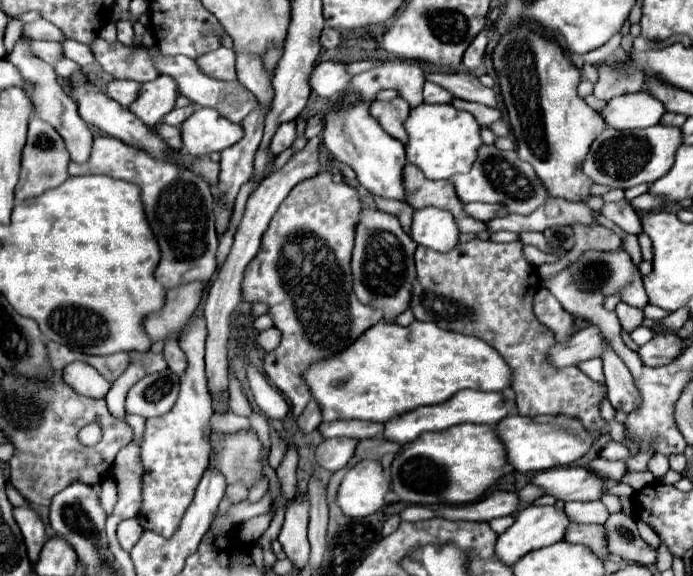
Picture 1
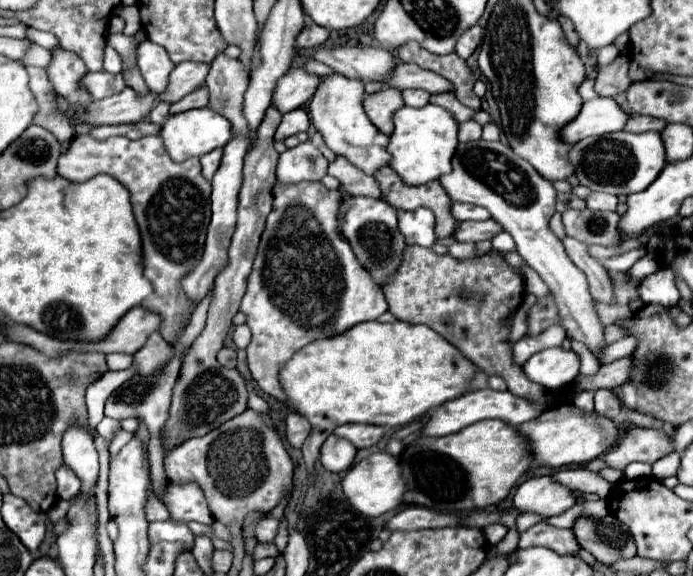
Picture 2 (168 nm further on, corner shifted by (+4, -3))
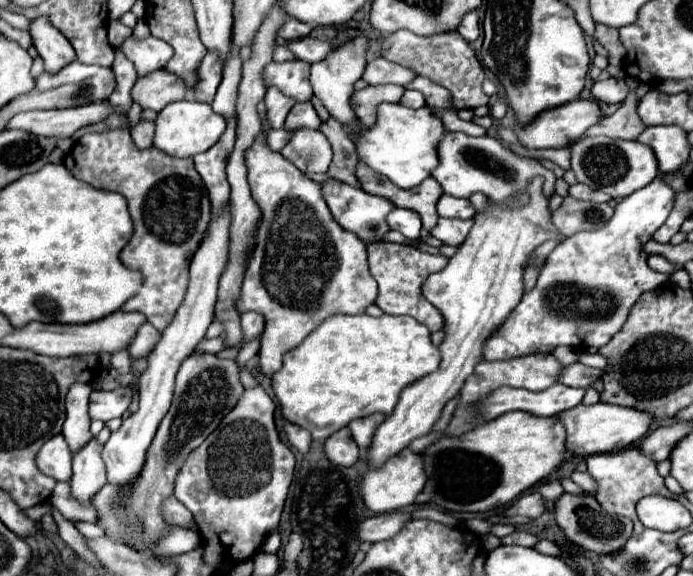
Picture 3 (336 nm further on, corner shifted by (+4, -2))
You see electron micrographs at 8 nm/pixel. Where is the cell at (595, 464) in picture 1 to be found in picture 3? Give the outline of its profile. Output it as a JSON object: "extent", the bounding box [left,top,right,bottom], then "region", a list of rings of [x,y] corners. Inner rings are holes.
{"extent":[538,480,564,502],"region":[[[558,480],[548,482],[548,484],[542,484],[538,490],[540,490],[540,494],[542,494],[542,498],[544,498],[546,502],[554,502],[554,500],[558,500],[558,498],[562,496],[562,492],[564,492]]]}

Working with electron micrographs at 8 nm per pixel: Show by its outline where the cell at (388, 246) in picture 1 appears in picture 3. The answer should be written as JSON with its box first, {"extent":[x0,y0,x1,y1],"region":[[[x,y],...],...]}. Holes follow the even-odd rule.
{"extent":[320,178,394,242],"region":[[[328,178],[326,182],[320,184],[322,186],[322,194],[324,194],[324,200],[334,216],[334,220],[344,228],[344,230],[350,230],[354,234],[358,234],[362,240],[366,242],[372,242],[372,240],[382,240],[382,234],[386,234],[390,228],[386,224],[386,216],[390,214],[390,210],[394,210],[392,202],[384,200],[384,198],[376,198],[360,188],[354,188],[354,186],[348,186],[340,180],[334,180],[334,178]]]}

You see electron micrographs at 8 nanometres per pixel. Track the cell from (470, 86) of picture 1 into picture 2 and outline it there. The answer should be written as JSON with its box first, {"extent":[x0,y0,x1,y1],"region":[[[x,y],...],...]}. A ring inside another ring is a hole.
{"extent":[388,63,454,95],"region":[[[398,63],[392,75],[388,77],[388,85],[396,89],[408,89],[408,87],[418,87],[426,89],[432,95],[438,93],[454,93],[452,83],[448,83],[444,77],[436,75],[434,71],[426,71],[422,67],[416,67],[414,63]]]}

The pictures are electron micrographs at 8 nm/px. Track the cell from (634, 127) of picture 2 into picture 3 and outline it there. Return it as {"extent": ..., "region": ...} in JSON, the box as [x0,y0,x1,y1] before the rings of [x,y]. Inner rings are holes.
{"extent":[582,76,646,140],"region":[[[628,76],[626,83],[630,88],[628,98],[618,106],[618,110],[612,116],[602,118],[596,126],[588,128],[582,138],[588,136],[610,136],[610,138],[622,138],[622,140],[634,140],[640,136],[640,132],[646,128],[637,114],[637,102],[635,91],[639,84],[638,79]]]}

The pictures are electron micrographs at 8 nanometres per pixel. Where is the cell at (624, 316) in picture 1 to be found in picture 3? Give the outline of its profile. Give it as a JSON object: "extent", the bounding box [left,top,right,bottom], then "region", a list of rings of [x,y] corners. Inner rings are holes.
{"extent":[366,178,560,468],"region":[[[532,178],[528,196],[530,202],[520,206],[520,210],[508,210],[508,206],[496,206],[496,202],[488,200],[488,206],[474,216],[474,226],[468,238],[458,246],[458,252],[448,260],[446,268],[424,280],[424,298],[444,316],[444,340],[438,346],[442,356],[440,366],[430,376],[420,378],[420,382],[412,382],[412,386],[400,394],[392,418],[386,418],[378,426],[366,454],[370,468],[380,468],[388,458],[408,448],[412,440],[432,432],[446,402],[460,392],[466,378],[474,372],[474,366],[482,360],[484,342],[518,306],[524,294],[524,264],[530,254],[546,240],[560,240],[560,234],[550,220],[552,214],[548,198],[544,198],[542,192],[542,178]]]}

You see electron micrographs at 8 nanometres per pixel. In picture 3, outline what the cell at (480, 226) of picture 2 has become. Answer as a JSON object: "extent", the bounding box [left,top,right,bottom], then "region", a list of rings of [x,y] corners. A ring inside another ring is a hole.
{"extent":[432,218,472,246],"region":[[[440,218],[436,228],[432,228],[432,236],[438,238],[442,244],[450,244],[450,246],[460,246],[470,228],[472,228],[472,220],[458,220],[458,218]]]}

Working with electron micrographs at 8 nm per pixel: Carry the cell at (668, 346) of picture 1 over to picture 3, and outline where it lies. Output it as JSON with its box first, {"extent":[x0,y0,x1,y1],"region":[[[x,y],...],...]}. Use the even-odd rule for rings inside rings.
{"extent":[560,364,604,388],"region":[[[570,364],[560,372],[560,384],[566,386],[574,386],[574,388],[588,388],[590,382],[594,382],[596,378],[602,378],[604,370],[596,370],[596,368],[588,368],[582,364]]]}

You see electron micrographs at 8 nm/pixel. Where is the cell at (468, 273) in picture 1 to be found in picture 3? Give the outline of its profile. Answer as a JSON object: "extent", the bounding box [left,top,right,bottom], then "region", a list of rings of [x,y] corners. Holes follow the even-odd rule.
{"extent":[368,242,448,332],"region":[[[372,242],[368,244],[368,266],[372,278],[378,282],[378,298],[376,306],[392,316],[408,314],[416,318],[420,324],[426,324],[430,332],[438,332],[444,326],[444,318],[440,312],[422,296],[422,282],[434,270],[442,270],[448,264],[448,258],[440,254],[420,252],[406,244],[392,244],[392,242]]]}

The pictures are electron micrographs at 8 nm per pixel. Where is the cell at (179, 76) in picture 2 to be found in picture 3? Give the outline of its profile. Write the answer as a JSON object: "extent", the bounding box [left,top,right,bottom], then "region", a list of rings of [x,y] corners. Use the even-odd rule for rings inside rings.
{"extent":[132,70,186,112],"region":[[[156,70],[152,74],[146,74],[144,78],[138,78],[132,88],[132,100],[140,104],[142,110],[150,108],[160,112],[166,104],[184,98],[186,98],[184,82],[164,70]]]}

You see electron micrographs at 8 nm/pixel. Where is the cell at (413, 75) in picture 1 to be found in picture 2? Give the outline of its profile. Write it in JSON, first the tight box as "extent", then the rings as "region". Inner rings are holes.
{"extent":[314,47,398,83],"region":[[[336,47],[336,49],[316,49],[314,59],[330,65],[336,73],[348,79],[378,81],[386,83],[392,67],[398,59],[382,47]]]}

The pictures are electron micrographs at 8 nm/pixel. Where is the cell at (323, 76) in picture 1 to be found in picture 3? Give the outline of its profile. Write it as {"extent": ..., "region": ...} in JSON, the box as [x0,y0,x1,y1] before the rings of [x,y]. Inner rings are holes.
{"extent":[266,88,294,128],"region":[[[270,88],[266,92],[266,122],[270,128],[282,128],[284,126],[284,120],[294,104],[292,98],[284,96],[280,90],[276,88]]]}

